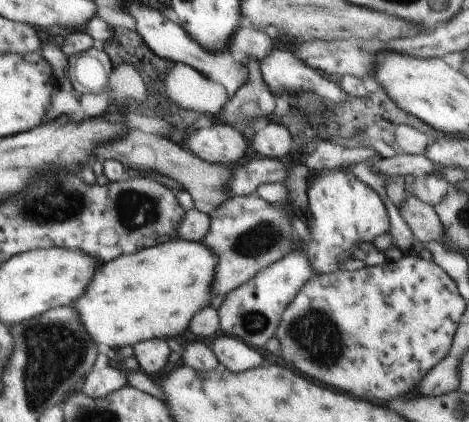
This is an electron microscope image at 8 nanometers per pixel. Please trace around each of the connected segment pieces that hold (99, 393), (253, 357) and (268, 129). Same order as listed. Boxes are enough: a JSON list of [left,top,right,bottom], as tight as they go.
[[78,352,128,398],[212,334,262,372],[251,121,294,159]]

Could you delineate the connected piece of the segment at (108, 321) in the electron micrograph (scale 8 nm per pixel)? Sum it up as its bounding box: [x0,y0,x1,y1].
[71,239,218,350]

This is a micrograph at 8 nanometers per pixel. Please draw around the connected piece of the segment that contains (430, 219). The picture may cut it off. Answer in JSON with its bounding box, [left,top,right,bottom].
[396,193,444,242]

